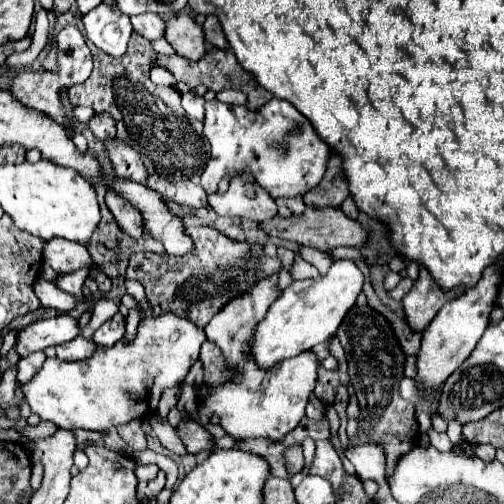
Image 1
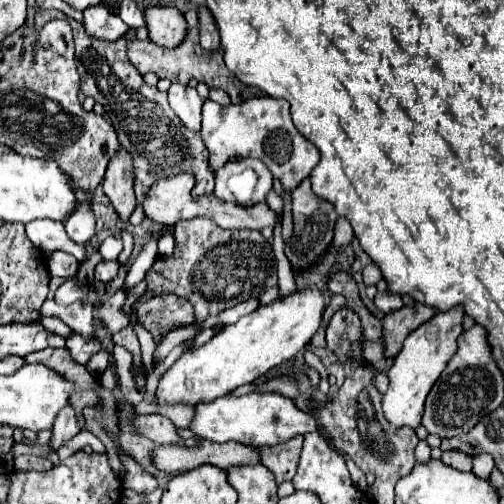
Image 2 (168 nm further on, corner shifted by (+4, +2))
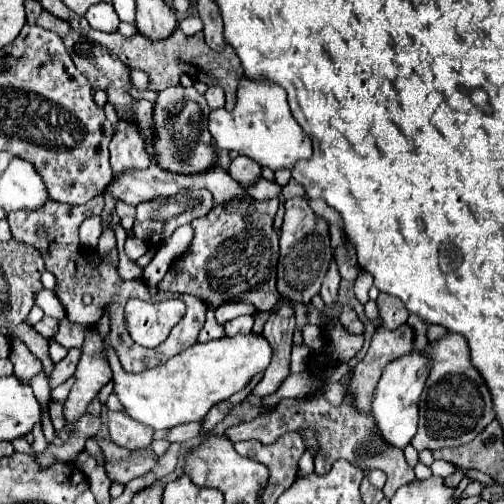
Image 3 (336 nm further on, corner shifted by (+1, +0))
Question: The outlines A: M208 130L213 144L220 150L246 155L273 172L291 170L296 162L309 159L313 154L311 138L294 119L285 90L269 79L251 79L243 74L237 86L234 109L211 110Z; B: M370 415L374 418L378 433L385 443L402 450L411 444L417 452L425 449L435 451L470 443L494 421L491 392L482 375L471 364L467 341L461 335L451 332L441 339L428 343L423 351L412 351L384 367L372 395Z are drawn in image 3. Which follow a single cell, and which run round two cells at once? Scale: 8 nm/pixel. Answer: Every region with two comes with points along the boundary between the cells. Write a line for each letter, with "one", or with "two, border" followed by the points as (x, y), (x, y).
A: one
B: two, border (422, 351), (428, 360), (430, 369), (418, 400), (417, 430), (410, 439), (410, 443)

